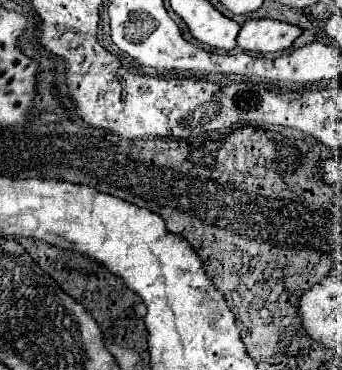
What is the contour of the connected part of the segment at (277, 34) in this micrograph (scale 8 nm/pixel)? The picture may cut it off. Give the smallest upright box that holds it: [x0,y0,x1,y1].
[237,19,301,53]

